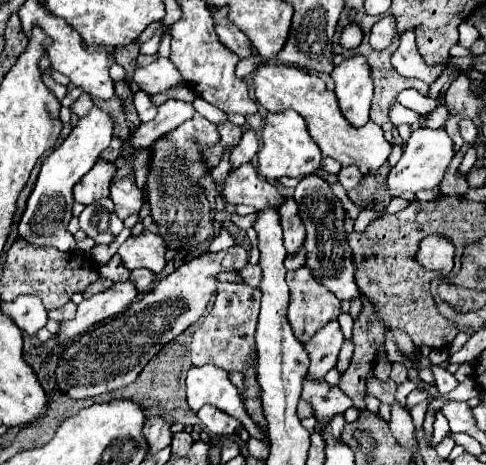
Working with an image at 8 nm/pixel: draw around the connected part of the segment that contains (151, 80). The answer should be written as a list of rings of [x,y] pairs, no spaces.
[[[157,59],[155,63],[135,69],[133,73],[133,81],[145,91],[145,93],[163,93],[169,87],[181,83],[181,75],[175,69],[175,65],[169,59]]]

